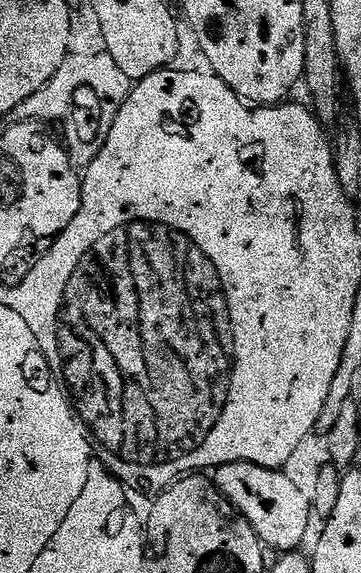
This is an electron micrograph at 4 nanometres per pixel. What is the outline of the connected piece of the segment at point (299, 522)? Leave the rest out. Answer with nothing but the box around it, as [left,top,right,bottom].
[214,460,314,553]

